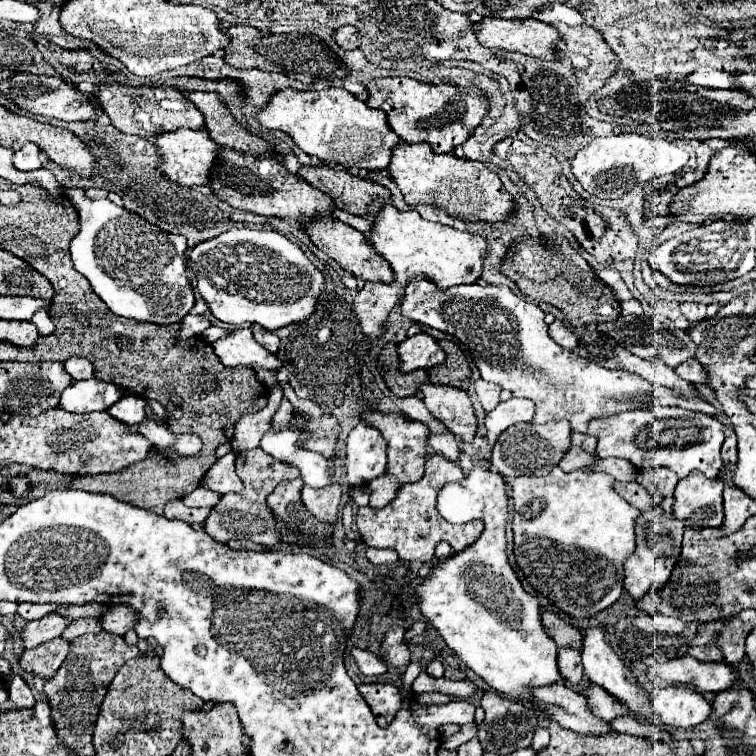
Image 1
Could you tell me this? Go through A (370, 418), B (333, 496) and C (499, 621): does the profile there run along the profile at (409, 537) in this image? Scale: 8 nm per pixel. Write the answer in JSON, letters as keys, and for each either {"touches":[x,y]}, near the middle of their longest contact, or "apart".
{"A":{"touches":[402,485]},"B":"apart","C":{"touches":[458,523]}}

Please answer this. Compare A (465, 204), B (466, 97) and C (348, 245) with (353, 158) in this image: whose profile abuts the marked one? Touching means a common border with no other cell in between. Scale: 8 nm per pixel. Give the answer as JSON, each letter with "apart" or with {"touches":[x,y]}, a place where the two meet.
{"A":{"touches":[392,154]},"B":{"touches":[386,120]},"C":"apart"}

